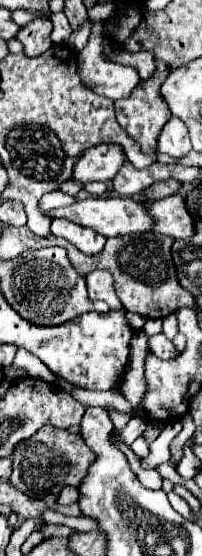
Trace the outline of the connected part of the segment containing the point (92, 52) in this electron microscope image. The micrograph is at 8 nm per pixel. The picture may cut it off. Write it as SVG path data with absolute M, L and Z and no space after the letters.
M90 20L92 32L86 48L78 54L78 72L82 84L92 92L106 96L110 100L128 98L134 86L140 82L140 76L134 68L112 62L104 56L104 40L100 30L100 20Z

